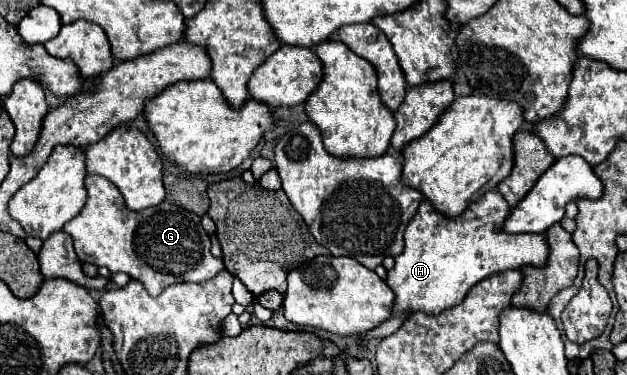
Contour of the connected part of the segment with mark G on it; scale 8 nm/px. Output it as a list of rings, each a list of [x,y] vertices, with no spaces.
[[[99,175],[85,177],[87,203],[63,231],[73,237],[75,253],[83,263],[107,267],[111,273],[127,273],[141,281],[151,295],[159,295],[173,283],[209,281],[225,269],[221,259],[211,255],[211,241],[201,219],[173,203],[159,203],[141,213],[127,209],[119,189]]]

